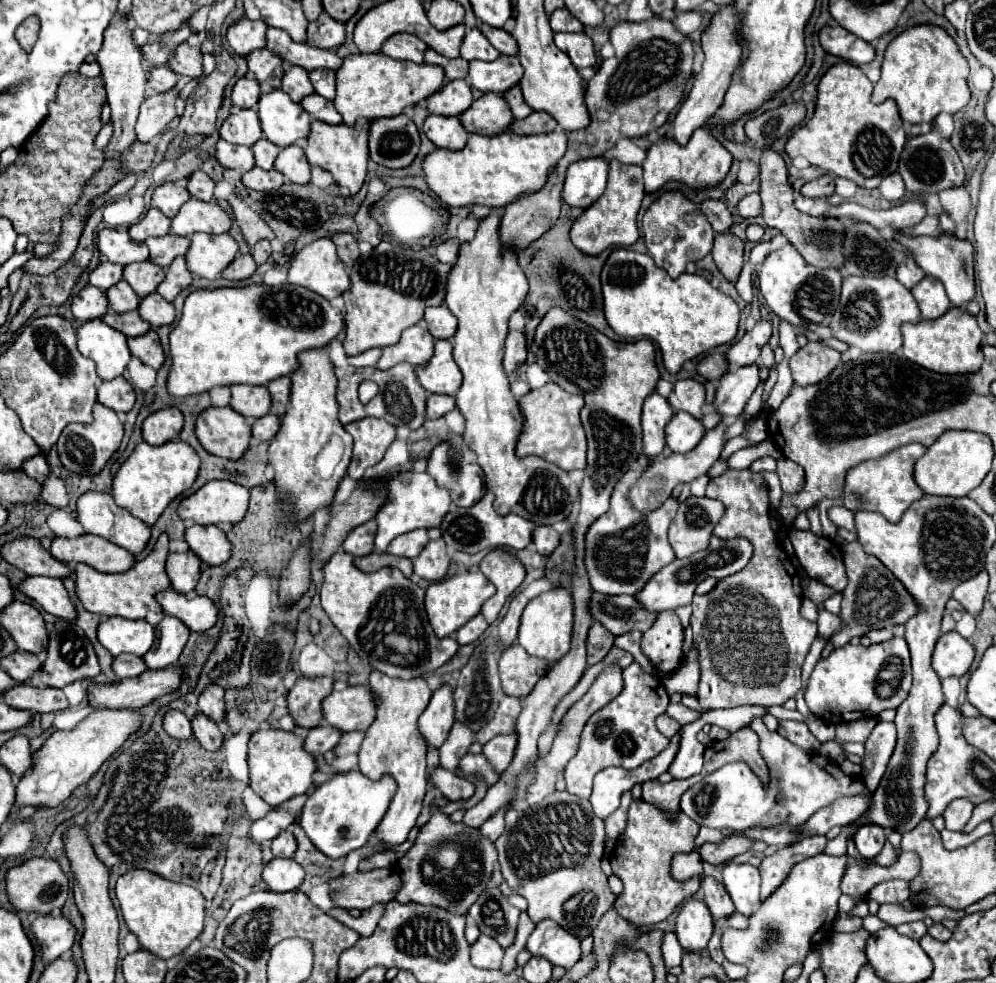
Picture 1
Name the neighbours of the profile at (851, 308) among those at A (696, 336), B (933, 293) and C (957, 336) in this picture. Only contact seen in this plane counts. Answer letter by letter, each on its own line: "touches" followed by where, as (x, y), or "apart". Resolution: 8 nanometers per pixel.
A: apart
B: touches (917, 303)
C: touches (901, 333)

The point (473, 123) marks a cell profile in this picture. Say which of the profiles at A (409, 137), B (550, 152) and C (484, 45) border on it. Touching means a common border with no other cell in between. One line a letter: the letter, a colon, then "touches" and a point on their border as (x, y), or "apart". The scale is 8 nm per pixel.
A: apart
B: touches (488, 134)
C: apart

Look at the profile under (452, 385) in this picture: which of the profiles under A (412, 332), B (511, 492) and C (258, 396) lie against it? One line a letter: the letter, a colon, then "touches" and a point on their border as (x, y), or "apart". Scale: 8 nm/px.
A: touches (431, 355)
B: touches (457, 366)
C: apart

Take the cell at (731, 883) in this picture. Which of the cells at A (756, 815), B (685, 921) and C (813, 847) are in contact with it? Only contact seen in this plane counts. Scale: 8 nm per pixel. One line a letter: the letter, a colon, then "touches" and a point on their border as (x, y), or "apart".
A: apart
B: apart
C: touches (760, 884)

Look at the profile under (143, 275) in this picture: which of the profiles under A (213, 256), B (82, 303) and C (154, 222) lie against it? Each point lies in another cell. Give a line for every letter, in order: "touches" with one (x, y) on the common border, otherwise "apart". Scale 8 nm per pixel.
A: apart
B: apart
C: apart

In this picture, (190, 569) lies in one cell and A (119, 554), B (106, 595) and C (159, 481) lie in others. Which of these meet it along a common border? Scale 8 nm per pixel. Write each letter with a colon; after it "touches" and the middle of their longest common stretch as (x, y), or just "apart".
A: apart
B: touches (166, 571)
C: apart

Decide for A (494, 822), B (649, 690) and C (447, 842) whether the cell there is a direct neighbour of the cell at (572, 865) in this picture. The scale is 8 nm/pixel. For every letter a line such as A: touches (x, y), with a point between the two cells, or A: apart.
A: touches (505, 823)
B: touches (576, 795)
C: touches (496, 854)

